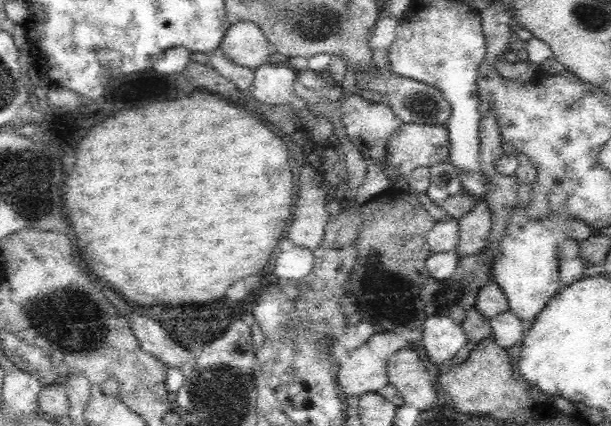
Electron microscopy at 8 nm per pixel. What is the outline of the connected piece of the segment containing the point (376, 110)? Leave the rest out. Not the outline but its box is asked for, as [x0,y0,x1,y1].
[334,92,402,206]

